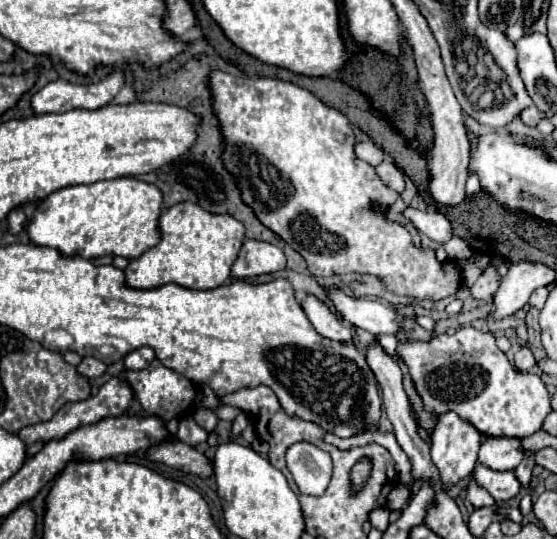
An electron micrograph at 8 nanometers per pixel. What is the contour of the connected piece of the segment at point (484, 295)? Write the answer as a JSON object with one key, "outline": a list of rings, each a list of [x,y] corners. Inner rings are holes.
{"outline":[[[488,267],[480,277],[478,281],[470,287],[472,291],[472,297],[474,299],[490,299],[496,289],[498,289],[498,281],[500,281],[500,273],[496,267]]]}

